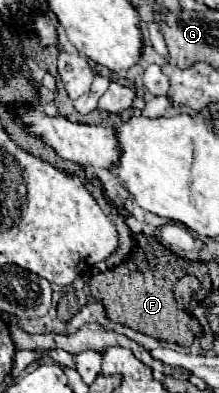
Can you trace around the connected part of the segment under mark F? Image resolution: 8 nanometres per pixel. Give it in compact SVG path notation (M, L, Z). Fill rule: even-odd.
M134 235L134 241L136 241L134 249L128 253L128 257L120 265L104 273L104 281L90 281L90 291L92 291L90 297L100 299L104 303L108 319L128 325L160 341L190 347L203 327L197 319L192 317L192 311L184 311L176 303L174 283L180 279L180 259L176 257L176 265L174 265L174 253L158 245L156 241L154 245L150 245L146 235L138 235L138 237ZM142 245L150 247L150 253L154 253L154 261L148 263L146 253L140 249ZM158 263L164 263L164 265L158 265Z

